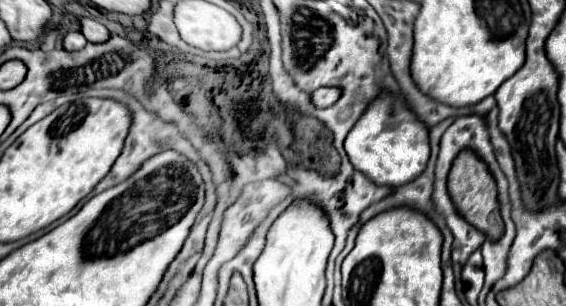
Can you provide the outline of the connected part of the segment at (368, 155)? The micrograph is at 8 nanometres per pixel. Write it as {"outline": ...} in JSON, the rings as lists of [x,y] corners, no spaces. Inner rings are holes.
{"outline":[[[381,89],[379,97],[375,97],[375,101],[367,105],[357,125],[349,131],[345,139],[345,151],[351,165],[363,171],[371,181],[375,181],[377,185],[399,187],[423,173],[431,153],[427,137],[429,127],[409,107],[405,95],[401,91],[393,93],[389,89]]]}

